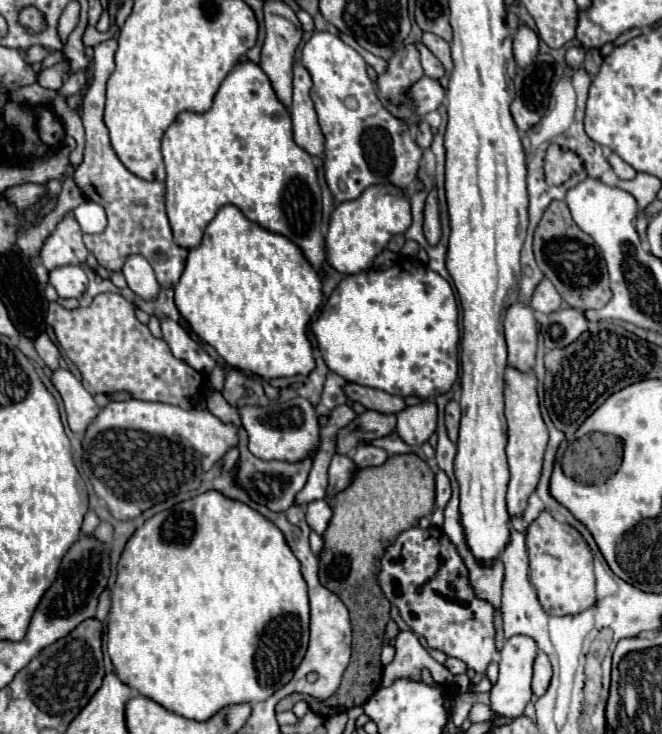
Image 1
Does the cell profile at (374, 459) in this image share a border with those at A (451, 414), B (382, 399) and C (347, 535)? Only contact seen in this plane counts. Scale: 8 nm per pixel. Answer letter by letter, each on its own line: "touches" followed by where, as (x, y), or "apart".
A: apart
B: apart
C: touches (374, 465)

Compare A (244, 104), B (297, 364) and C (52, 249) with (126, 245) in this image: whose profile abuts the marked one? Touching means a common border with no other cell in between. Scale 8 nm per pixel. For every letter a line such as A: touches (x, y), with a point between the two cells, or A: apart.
A: touches (168, 219)
B: touches (183, 268)
C: touches (84, 244)

